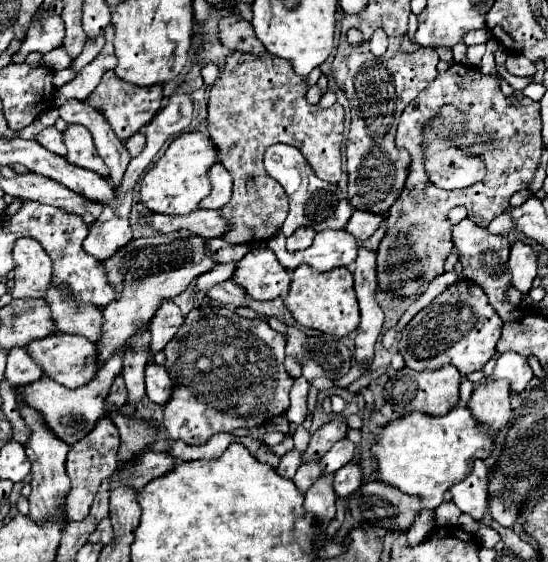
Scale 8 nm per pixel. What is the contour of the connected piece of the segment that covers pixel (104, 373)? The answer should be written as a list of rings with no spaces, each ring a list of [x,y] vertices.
[[[125,348],[115,352],[103,364],[103,368],[99,370],[95,382],[89,382],[87,386],[81,386],[77,390],[55,384],[53,378],[43,376],[37,382],[31,382],[27,386],[19,386],[17,392],[23,394],[23,402],[27,402],[27,406],[35,406],[35,410],[39,410],[43,414],[43,422],[47,422],[47,426],[51,426],[51,432],[71,446],[71,444],[79,442],[81,438],[85,438],[95,428],[95,422],[99,422],[99,418],[103,416],[103,402],[105,402],[105,396],[107,396],[115,376],[121,374],[123,354],[125,354]]]

